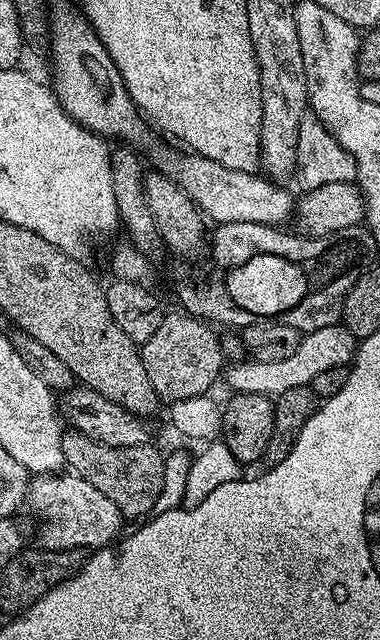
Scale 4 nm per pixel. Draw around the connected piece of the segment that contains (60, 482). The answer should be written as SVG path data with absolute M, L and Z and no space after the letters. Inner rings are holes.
M51 473L31 478L28 507L31 507L43 519L42 528L38 531L37 543L37 546L43 551L108 547L123 534L124 517L120 513L120 509L116 509L116 501L112 501L112 497L104 497L104 493L100 493L100 489L96 489L96 485L88 485L88 481L84 481L73 473Z

